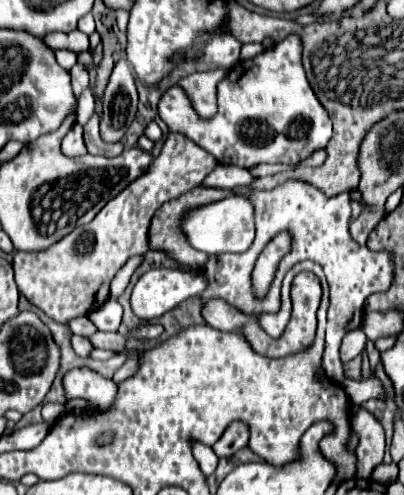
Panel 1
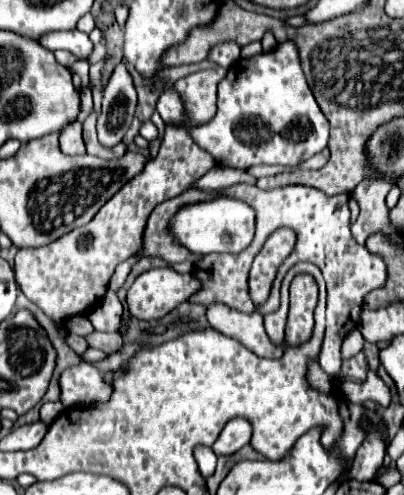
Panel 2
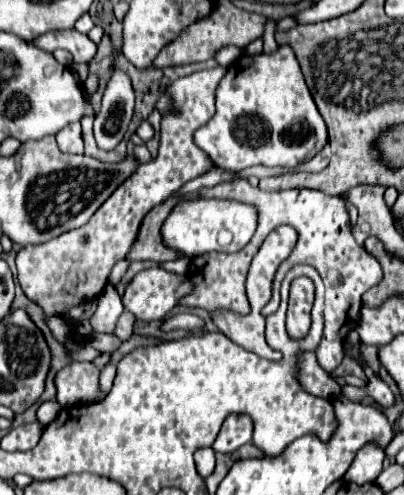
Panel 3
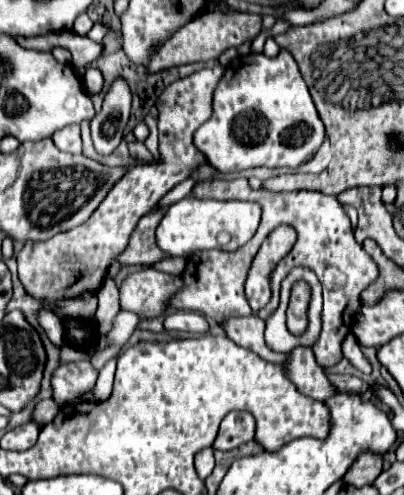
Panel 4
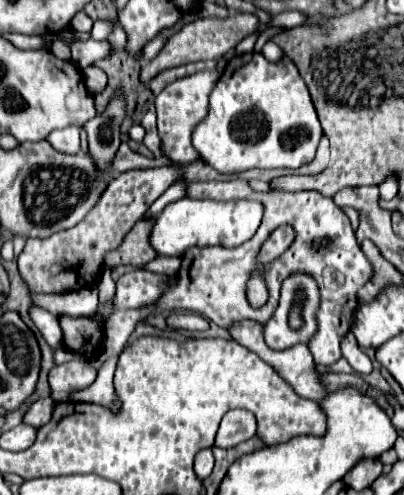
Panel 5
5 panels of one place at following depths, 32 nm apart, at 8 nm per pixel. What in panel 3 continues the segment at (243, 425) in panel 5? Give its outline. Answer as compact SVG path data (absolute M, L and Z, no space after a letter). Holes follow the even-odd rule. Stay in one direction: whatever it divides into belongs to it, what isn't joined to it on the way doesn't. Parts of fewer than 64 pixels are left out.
M242 414L228 416L216 442L212 444L214 452L222 452L222 454L236 452L242 444L252 440L252 428L254 426L252 426L252 420L248 416L242 416Z

